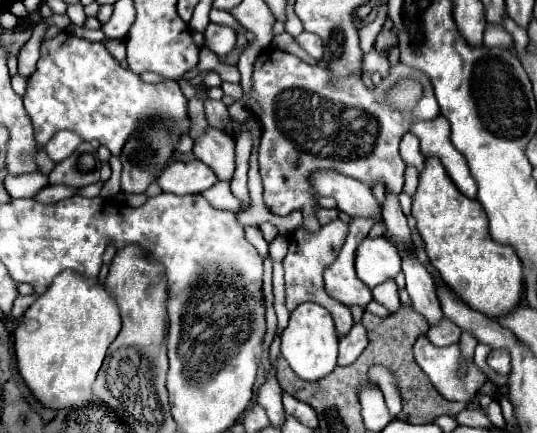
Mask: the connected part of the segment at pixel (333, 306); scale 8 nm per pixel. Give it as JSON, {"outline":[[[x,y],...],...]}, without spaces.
{"outline":[[[340,218],[324,224],[320,230],[316,232],[306,232],[306,230],[296,230],[290,234],[290,245],[288,252],[284,258],[284,281],[285,281],[285,300],[286,308],[292,312],[296,306],[300,306],[302,302],[318,302],[322,304],[334,318],[336,324],[336,332],[348,334],[352,328],[352,314],[350,308],[346,308],[344,304],[340,304],[337,300],[330,298],[324,290],[324,282],[318,276],[318,266],[329,266],[338,255],[340,248],[344,244],[344,236],[348,234],[348,224]]]}

